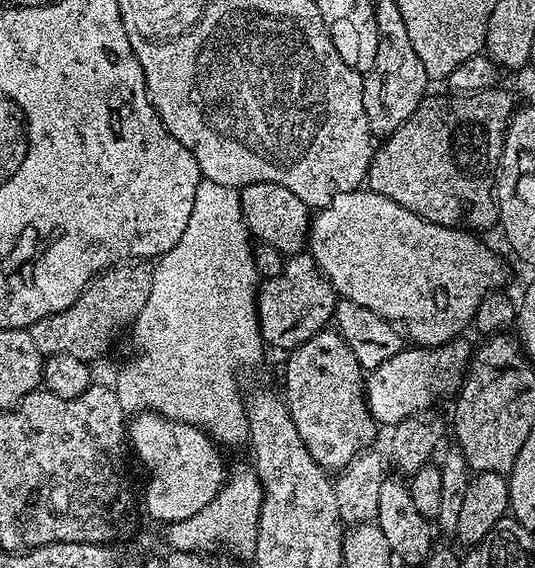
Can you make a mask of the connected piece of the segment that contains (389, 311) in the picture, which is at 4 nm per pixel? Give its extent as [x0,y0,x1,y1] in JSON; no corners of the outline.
[309,189,503,347]

